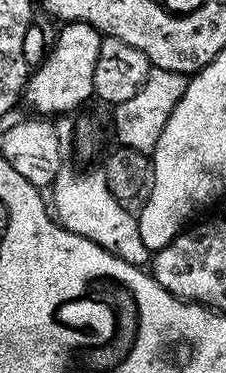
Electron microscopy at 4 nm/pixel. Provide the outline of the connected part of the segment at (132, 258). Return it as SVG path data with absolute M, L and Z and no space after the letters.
M69 161L59 167L57 177L51 186L51 205L56 222L67 231L77 233L87 240L101 245L106 251L121 257L135 266L146 266L151 252L141 238L138 218L124 204L117 201L109 192L108 182L100 168L91 171L77 171Z

